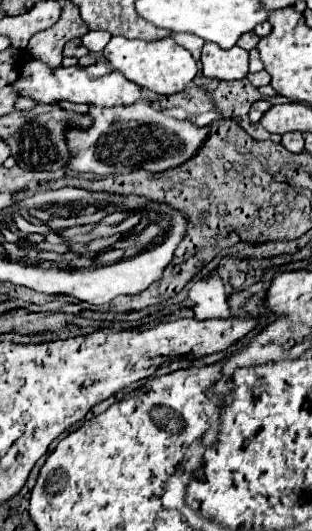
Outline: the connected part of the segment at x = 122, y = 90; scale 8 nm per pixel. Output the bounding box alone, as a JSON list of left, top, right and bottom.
[16,59,142,107]

